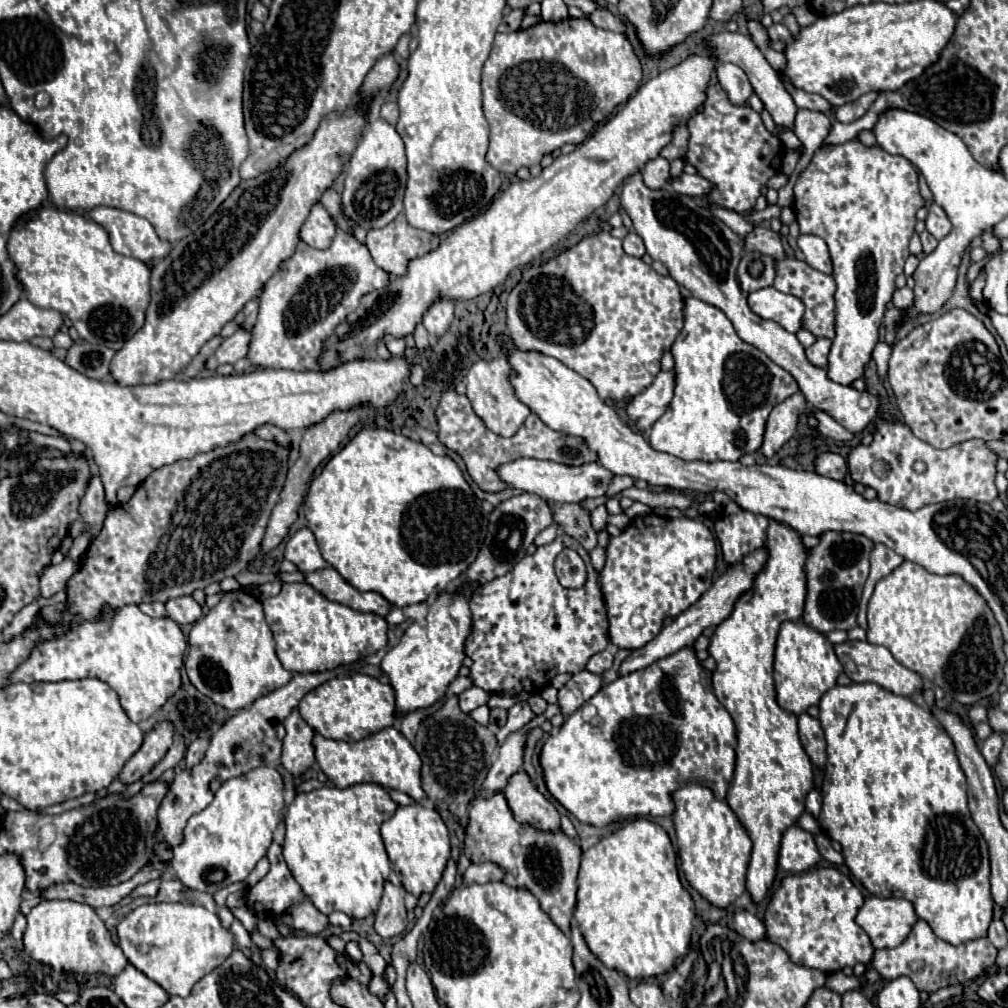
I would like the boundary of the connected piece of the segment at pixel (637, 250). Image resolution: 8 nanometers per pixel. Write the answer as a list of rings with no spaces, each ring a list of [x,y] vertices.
[[[630,231],[630,233],[624,237],[624,251],[626,251],[628,255],[632,255],[632,257],[642,257],[642,255],[646,253],[644,241],[640,241],[640,237],[638,237],[634,231]]]

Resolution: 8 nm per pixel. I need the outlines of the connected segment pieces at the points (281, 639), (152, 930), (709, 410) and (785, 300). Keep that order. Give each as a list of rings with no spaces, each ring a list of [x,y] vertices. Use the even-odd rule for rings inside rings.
[[[284,583],[276,597],[264,599],[264,615],[276,641],[276,655],[290,673],[320,673],[362,661],[388,643],[388,623],[376,613],[354,611],[328,601],[308,583]]]
[[[150,903],[130,911],[118,925],[118,941],[136,969],[178,997],[188,997],[194,983],[224,963],[236,945],[216,913],[188,903]]]
[[[700,299],[684,301],[684,329],[672,345],[672,357],[676,373],[674,397],[668,403],[664,415],[652,425],[648,439],[656,451],[664,451],[680,459],[738,461],[742,455],[758,451],[764,439],[764,425],[772,407],[798,391],[796,379],[786,369],[776,365],[754,345],[742,341],[734,331],[730,319],[718,307],[708,305]]]
[[[764,287],[748,295],[748,305],[758,317],[776,321],[788,333],[796,333],[802,327],[804,303],[794,295],[782,293],[774,287]]]

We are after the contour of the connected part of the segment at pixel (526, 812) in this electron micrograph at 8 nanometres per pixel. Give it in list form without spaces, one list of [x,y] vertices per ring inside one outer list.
[[[526,771],[514,773],[506,787],[504,797],[520,823],[528,823],[536,829],[558,831],[560,829],[560,813],[554,805],[536,789]]]

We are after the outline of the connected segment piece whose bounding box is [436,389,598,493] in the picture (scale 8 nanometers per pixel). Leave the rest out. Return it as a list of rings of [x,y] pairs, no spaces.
[[[448,391],[442,395],[440,405],[436,409],[436,419],[438,419],[438,437],[440,441],[456,451],[462,461],[466,463],[466,469],[470,473],[470,477],[478,483],[478,487],[482,491],[504,491],[506,485],[500,485],[500,479],[496,477],[496,465],[500,463],[508,463],[520,457],[534,457],[534,459],[548,459],[554,463],[564,463],[564,465],[586,465],[596,461],[596,453],[586,445],[586,441],[582,437],[572,437],[560,431],[554,431],[550,427],[546,427],[534,413],[528,415],[528,419],[524,421],[524,425],[518,429],[518,433],[510,439],[504,439],[500,435],[494,435],[492,431],[488,431],[484,427],[484,423],[480,421],[480,417],[476,417],[476,413],[470,407],[470,401],[466,395],[458,395],[456,391]]]

